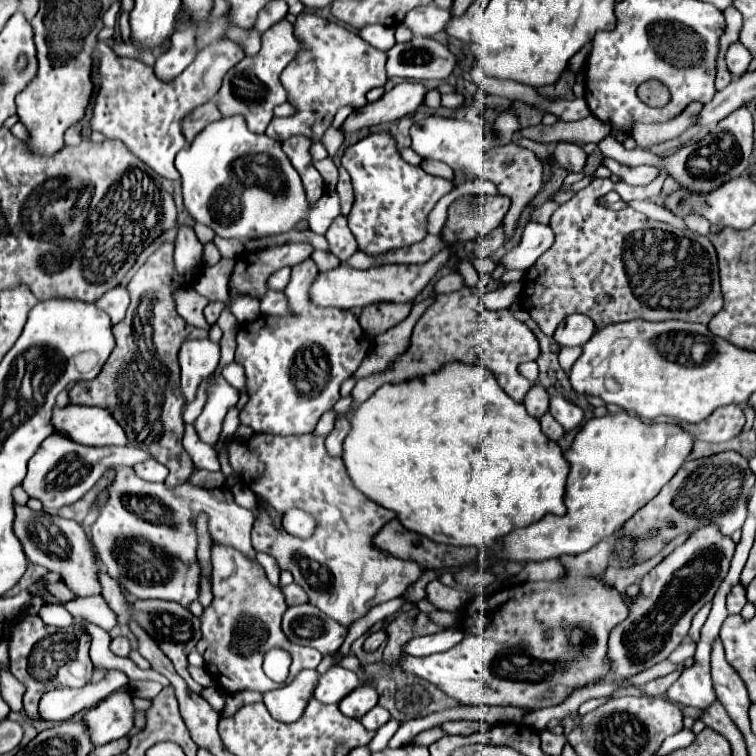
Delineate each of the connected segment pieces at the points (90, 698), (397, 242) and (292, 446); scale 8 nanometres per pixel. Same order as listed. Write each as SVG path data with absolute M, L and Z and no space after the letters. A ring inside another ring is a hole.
M110 669L98 683L88 683L78 689L52 689L40 701L40 715L48 721L68 721L72 715L90 709L126 685L128 677L118 669Z
M372 133L362 141L350 145L342 157L354 185L354 207L348 215L348 225L358 241L358 249L370 255L386 253L390 249L406 247L422 241L426 231L426 217L440 197L452 191L452 183L428 175L422 167L414 167L400 157L398 143L388 133Z
M254 433L250 439L226 441L228 461L234 471L240 473L242 483L254 491L262 503L270 505L280 517L288 509L302 509L312 513L316 519L316 529L312 537L300 539L278 529L264 507L258 507L258 517L254 521L254 533L264 533L264 539L252 539L256 551L272 555L280 569L294 575L298 583L310 597L310 603L320 607L328 617L342 621L348 627L352 621L366 615L374 605L400 597L410 583L414 583L422 569L412 561L398 559L388 551L372 545L374 535L396 517L396 513L376 505L364 497L352 485L344 463L340 457L328 455L324 447L324 437L314 433L280 437ZM358 493L358 525L354 521Z

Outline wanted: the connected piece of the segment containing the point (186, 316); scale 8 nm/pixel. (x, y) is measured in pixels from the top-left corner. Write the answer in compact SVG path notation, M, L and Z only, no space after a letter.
M180 289L174 297L176 301L176 307L178 307L178 313L180 317L192 325L192 327L200 327L200 329L210 329L210 325L206 323L204 319L204 307L208 305L208 301L204 297L200 297L194 289Z

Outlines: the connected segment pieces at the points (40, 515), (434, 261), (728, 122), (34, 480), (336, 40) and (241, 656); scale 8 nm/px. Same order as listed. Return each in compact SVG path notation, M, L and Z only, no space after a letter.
M14 505L14 533L22 543L22 549L30 563L42 565L48 571L60 573L64 577L64 583L74 595L98 595L100 583L98 583L98 561L92 549L92 543L88 535L84 533L82 525L70 519L52 517L46 511L32 511L26 505Z
M449 249L442 250L424 265L380 265L364 271L354 267L336 267L332 271L318 273L310 285L310 301L318 307L338 307L338 309L366 307L370 303L380 301L396 301L396 303L410 301L428 285L428 281L436 275L436 271L448 261L450 253Z
M740 107L728 117L724 117L716 127L708 131L706 137L702 137L696 143L690 143L676 151L670 157L656 157L654 153L642 151L642 149L624 149L616 139L610 135L598 143L598 149L606 155L616 159L624 165L638 165L638 163L650 163L654 167L666 167L668 173L678 181L680 187L686 187L688 191L708 191L716 189L718 185L724 185L724 181L730 181L734 177L740 177L748 163L752 153L752 115L748 107Z
M52 433L42 441L40 449L28 461L28 473L22 481L24 491L30 497L42 501L44 509L60 509L78 501L94 483L106 473L108 467L126 467L150 459L148 453L126 445L126 447L84 447L72 439L64 439L58 433Z
M302 13L294 23L294 35L300 39L300 53L282 73L282 85L288 93L288 103L296 109L292 117L274 117L266 129L266 135L284 141L292 135L308 135L320 141L324 131L332 125L336 111L344 105L362 107L366 93L386 83L386 53L378 51L362 37L350 33L338 23L330 23L318 15Z
M214 543L212 545L212 605L204 609L202 615L202 639L196 645L196 651L206 659L206 671L212 681L226 693L238 693L244 689L266 693L270 689L280 687L262 671L264 653L280 647L292 655L290 675L286 683L290 683L302 669L316 669L322 661L322 653L312 647L302 647L290 643L282 629L280 619L288 609L284 603L284 595L278 587L274 587L266 571L258 561L250 561L238 549Z

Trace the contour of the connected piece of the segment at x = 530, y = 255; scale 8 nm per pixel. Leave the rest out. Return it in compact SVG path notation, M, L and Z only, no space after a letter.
M528 223L522 231L520 243L500 259L500 265L504 265L506 271L512 269L526 271L544 251L550 249L552 241L554 241L554 233L548 225Z

